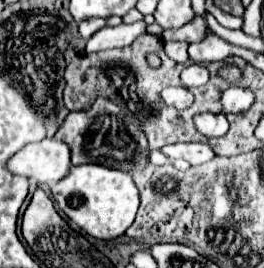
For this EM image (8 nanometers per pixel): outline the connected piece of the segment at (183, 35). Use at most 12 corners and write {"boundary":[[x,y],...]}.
{"boundary":[[197,16],[163,30],[163,40],[201,42],[207,22]]}

